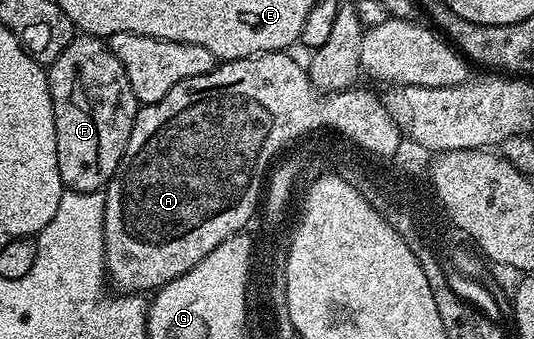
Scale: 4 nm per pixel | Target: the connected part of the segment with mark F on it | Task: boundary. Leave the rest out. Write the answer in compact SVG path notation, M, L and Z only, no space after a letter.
M77 35L47 69L47 86L53 103L57 135L57 167L64 190L98 193L106 190L117 171L141 108L133 95L121 59L111 53L102 37Z

